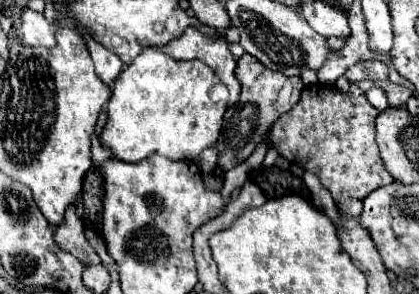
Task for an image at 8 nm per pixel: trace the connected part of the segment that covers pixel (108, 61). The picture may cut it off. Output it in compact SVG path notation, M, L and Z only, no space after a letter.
M87 31L81 33L81 35L83 35L83 39L85 39L85 43L87 43L87 49L89 49L89 55L91 55L93 63L95 63L95 73L99 75L101 81L113 83L115 77L117 77L117 75L121 73L121 69L123 69L121 59L119 59L115 53L107 51L103 45L99 45L91 35L87 35Z

